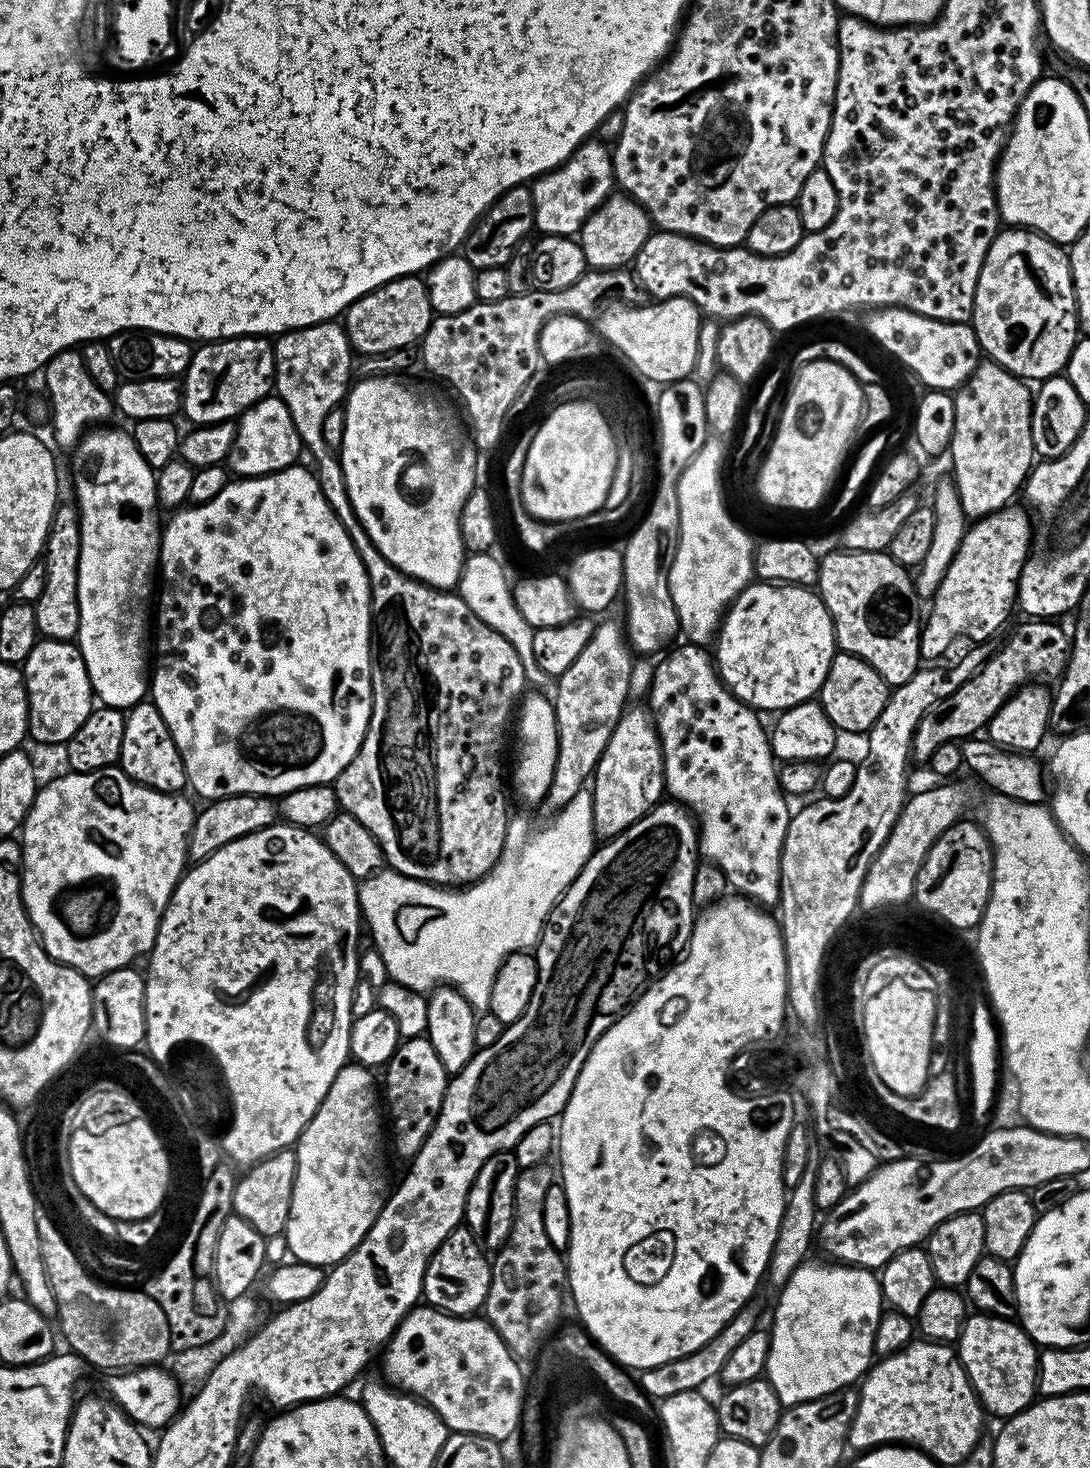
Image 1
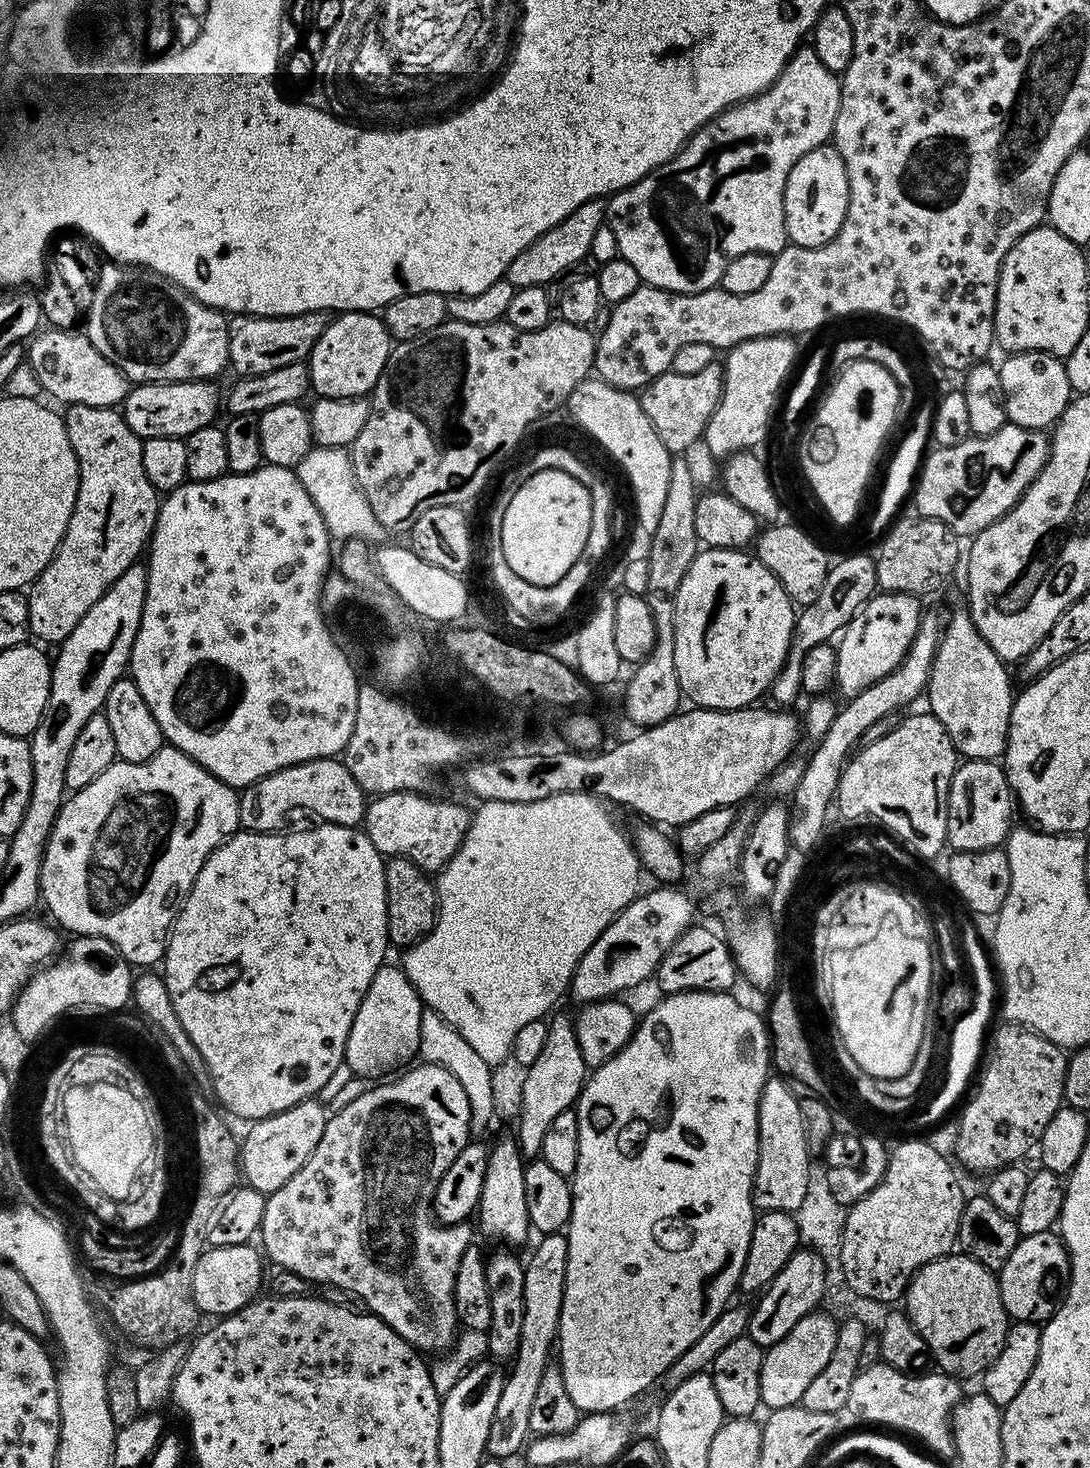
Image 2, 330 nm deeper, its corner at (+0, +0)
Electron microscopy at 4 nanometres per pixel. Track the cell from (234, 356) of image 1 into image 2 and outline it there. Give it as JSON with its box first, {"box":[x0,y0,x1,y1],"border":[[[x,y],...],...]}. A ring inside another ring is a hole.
{"box":[122,380,222,440],"border":[[[170,380],[167,382],[140,382],[129,387],[128,397],[122,405],[126,426],[134,430],[141,440],[150,438],[186,437],[194,430],[213,423],[216,411],[222,408],[222,388],[212,380]]]}

